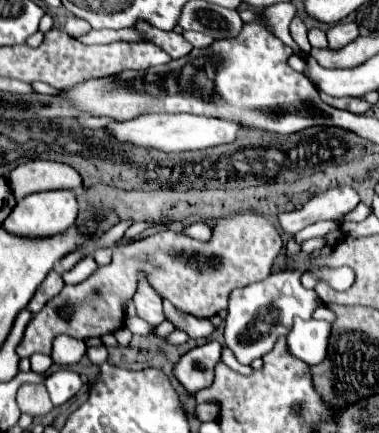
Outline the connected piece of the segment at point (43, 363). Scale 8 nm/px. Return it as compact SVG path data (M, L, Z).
M35 353L30 357L31 370L36 373L45 372L53 364L49 355Z

